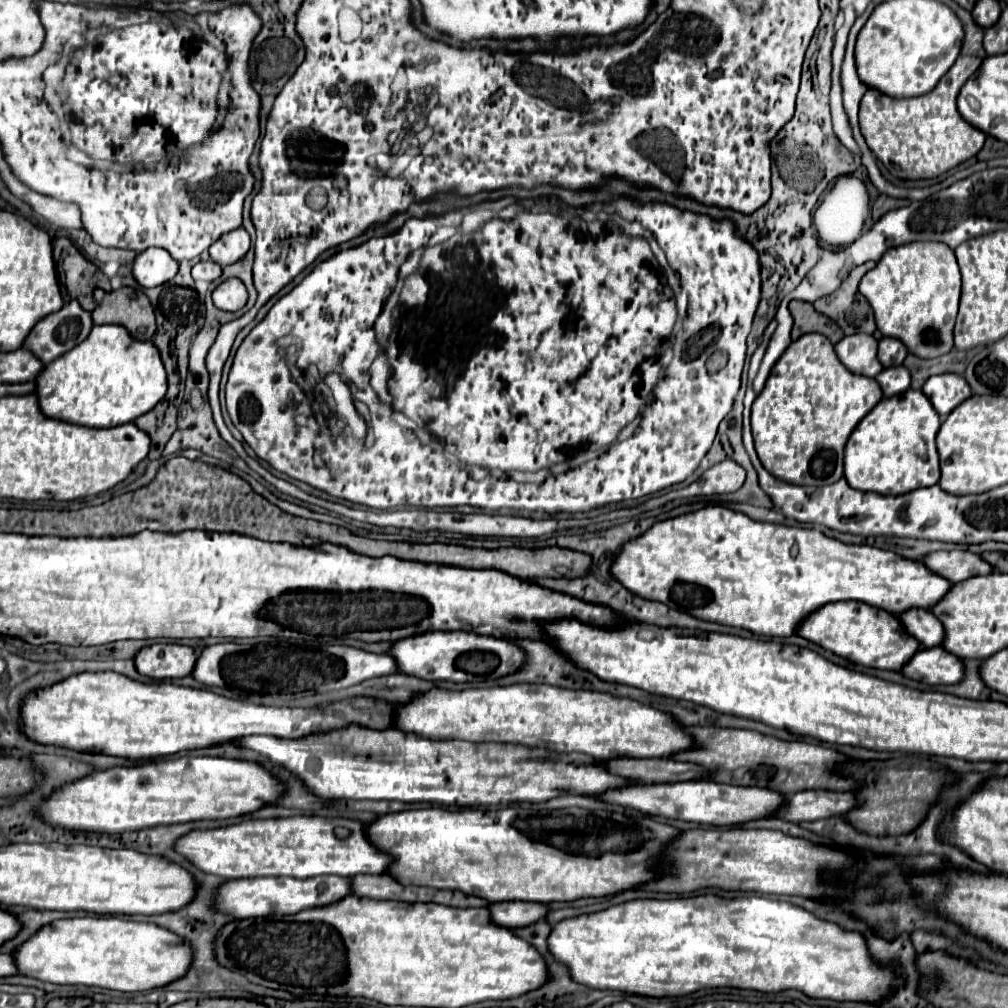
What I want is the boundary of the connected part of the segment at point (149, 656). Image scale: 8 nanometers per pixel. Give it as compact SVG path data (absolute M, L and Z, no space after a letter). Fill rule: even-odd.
M179 644L145 646L135 656L137 672L155 680L185 678L193 672L195 662L197 662L195 650Z

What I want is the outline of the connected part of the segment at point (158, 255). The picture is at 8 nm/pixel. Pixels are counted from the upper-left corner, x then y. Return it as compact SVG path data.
M147 248L135 256L131 272L143 288L155 288L171 280L177 274L177 268L179 264L171 260L167 252L163 252L161 248Z

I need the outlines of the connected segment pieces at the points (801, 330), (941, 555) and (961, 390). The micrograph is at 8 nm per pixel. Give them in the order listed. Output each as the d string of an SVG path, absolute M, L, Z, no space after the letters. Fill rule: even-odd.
M791 300L789 304L789 310L793 314L793 340L797 340L799 336L807 334L807 332L819 332L823 336L827 336L833 344L837 344L841 338L843 338L843 332L841 328L827 316L815 312L813 304L807 304L807 302L799 302L799 300Z
M951 550L951 552L931 552L921 560L931 572L943 576L949 582L961 582L971 576L991 574L995 572L981 556L965 552L965 550Z
M959 374L931 376L931 380L927 380L927 384L923 386L923 392L931 400L939 416L947 416L953 408L957 408L971 396L969 384Z

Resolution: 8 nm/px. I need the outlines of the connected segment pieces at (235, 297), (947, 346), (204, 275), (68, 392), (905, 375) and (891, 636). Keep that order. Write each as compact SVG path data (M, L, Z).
M229 278L221 282L213 292L213 304L219 310L235 312L235 310L241 310L245 302L247 302L247 290L245 290L245 284L237 278Z
M917 241L887 250L877 266L863 276L859 292L869 300L879 332L903 340L911 354L919 358L937 358L953 348L961 272L957 258L947 244Z
M213 260L207 262L197 262L193 266L193 278L195 280L205 280L205 282L213 282L221 276L221 266L215 264Z
M93 326L87 340L77 348L45 364L35 384L39 408L47 418L109 428L133 422L149 412L167 392L167 374L159 352L149 342L131 340L123 326Z
M905 366L885 368L875 380L879 382L879 386L881 386L885 398L903 394L905 390L909 390L909 384L911 384L911 376L909 376L909 372L907 372Z
M840 601L817 608L811 616L799 622L797 636L831 650L853 664L885 670L901 670L901 666L909 662L909 656L919 648L919 642L905 632L895 616L857 601Z

